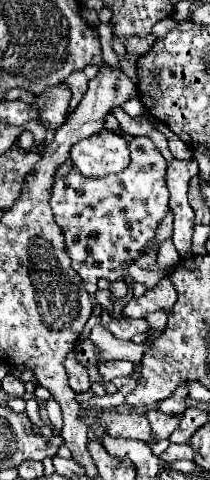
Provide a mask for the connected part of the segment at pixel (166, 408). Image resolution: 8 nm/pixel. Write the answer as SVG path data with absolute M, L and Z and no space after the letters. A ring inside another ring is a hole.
M179 385L179 389L175 389L175 393L167 399L163 399L157 409L165 415L181 415L185 409L187 409L187 403L185 403L185 397L187 397L187 389L185 385Z

